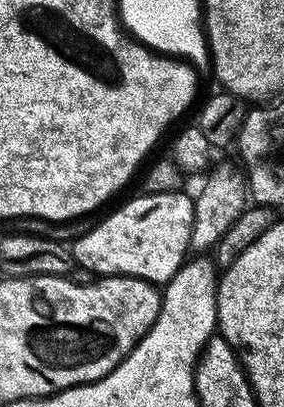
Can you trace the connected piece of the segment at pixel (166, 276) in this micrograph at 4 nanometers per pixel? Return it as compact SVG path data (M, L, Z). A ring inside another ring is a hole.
M184 191L157 195L140 193L137 199L122 204L113 215L106 216L97 227L88 227L82 235L72 240L72 258L77 264L92 270L98 277L129 275L157 285L168 283L174 277L174 273L178 273L178 269L184 266L190 255L190 229L194 221L193 202L193 196Z

